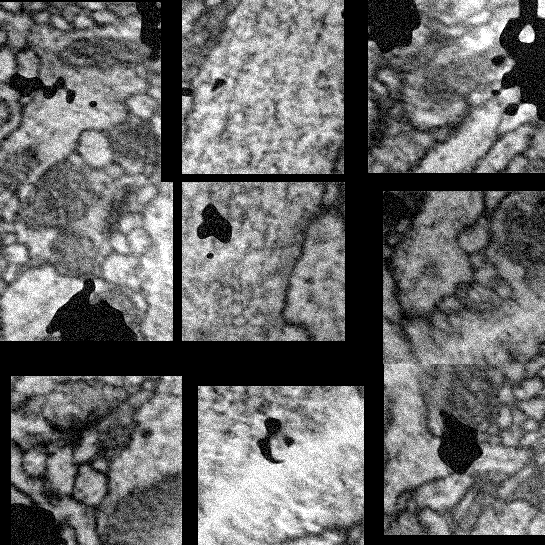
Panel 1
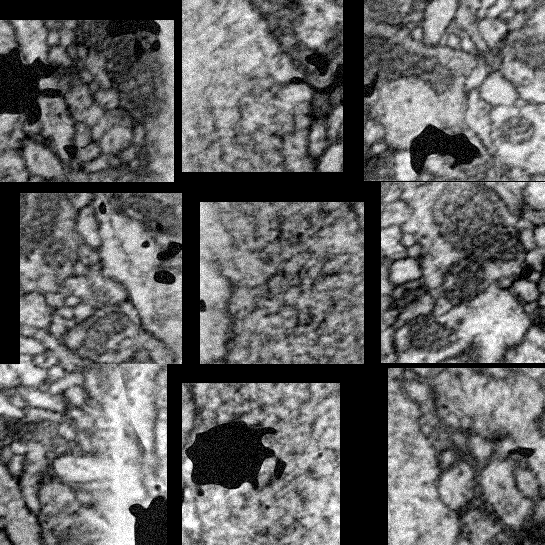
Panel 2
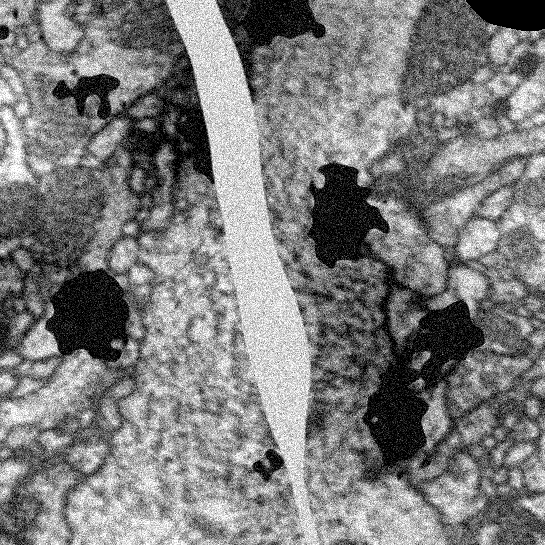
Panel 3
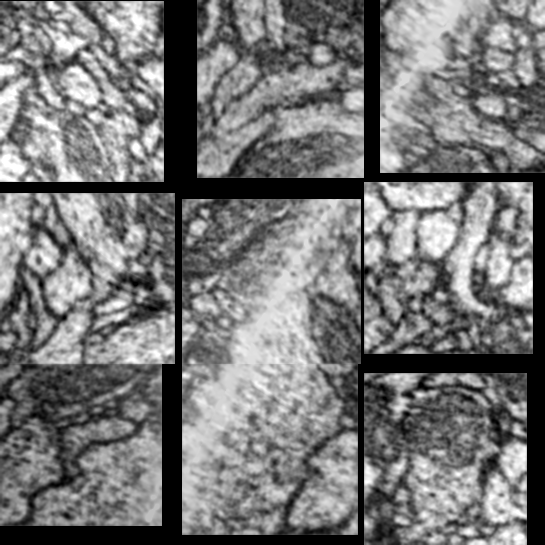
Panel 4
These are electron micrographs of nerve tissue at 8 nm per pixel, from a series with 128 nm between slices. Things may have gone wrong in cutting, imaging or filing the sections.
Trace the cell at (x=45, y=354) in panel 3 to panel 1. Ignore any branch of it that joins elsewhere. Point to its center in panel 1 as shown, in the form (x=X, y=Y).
(x=40, y=304)

